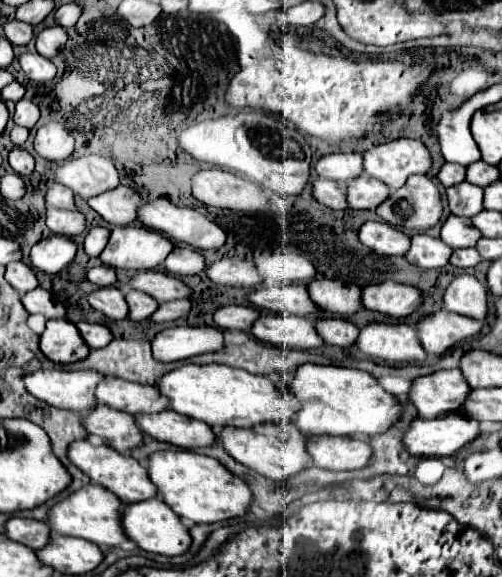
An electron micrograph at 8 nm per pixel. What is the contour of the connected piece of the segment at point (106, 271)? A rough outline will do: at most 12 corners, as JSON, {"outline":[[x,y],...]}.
{"outline":[[106,265],[88,269],[88,279],[98,287],[116,283],[116,271]]}

